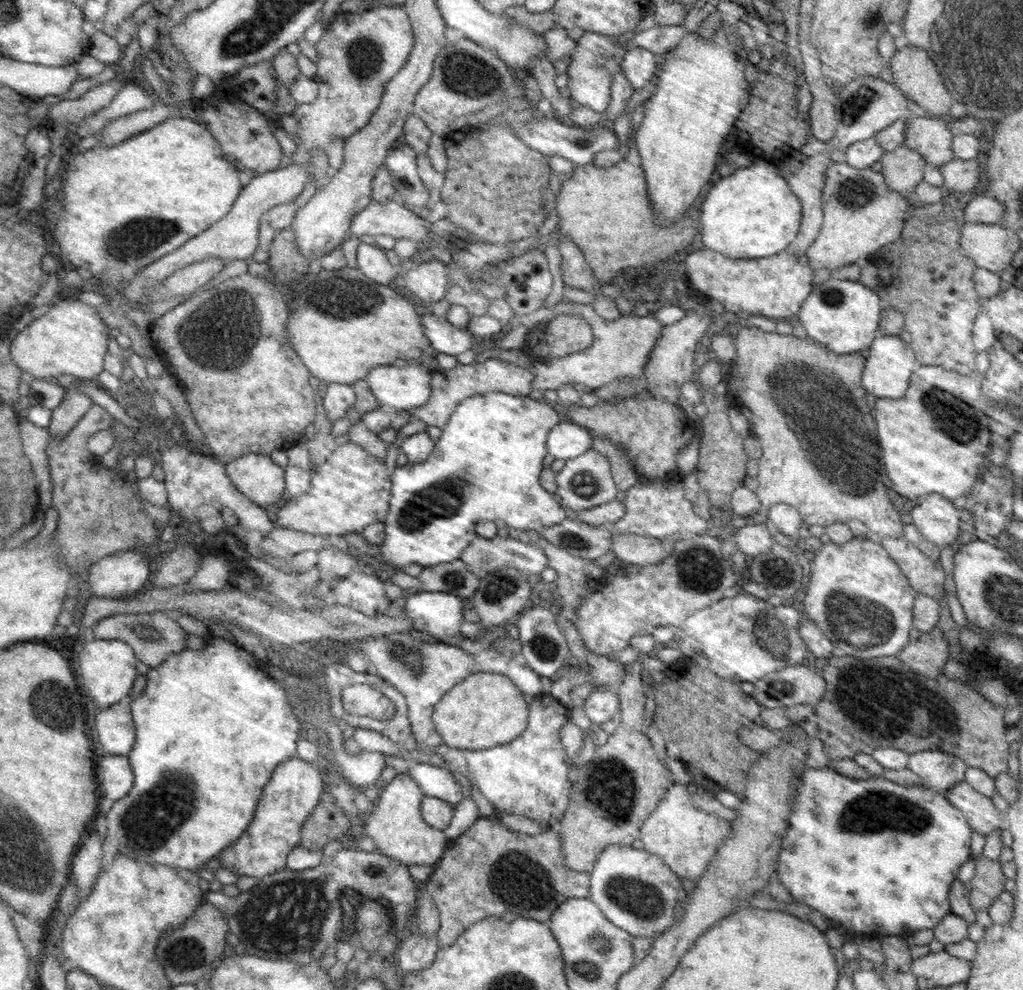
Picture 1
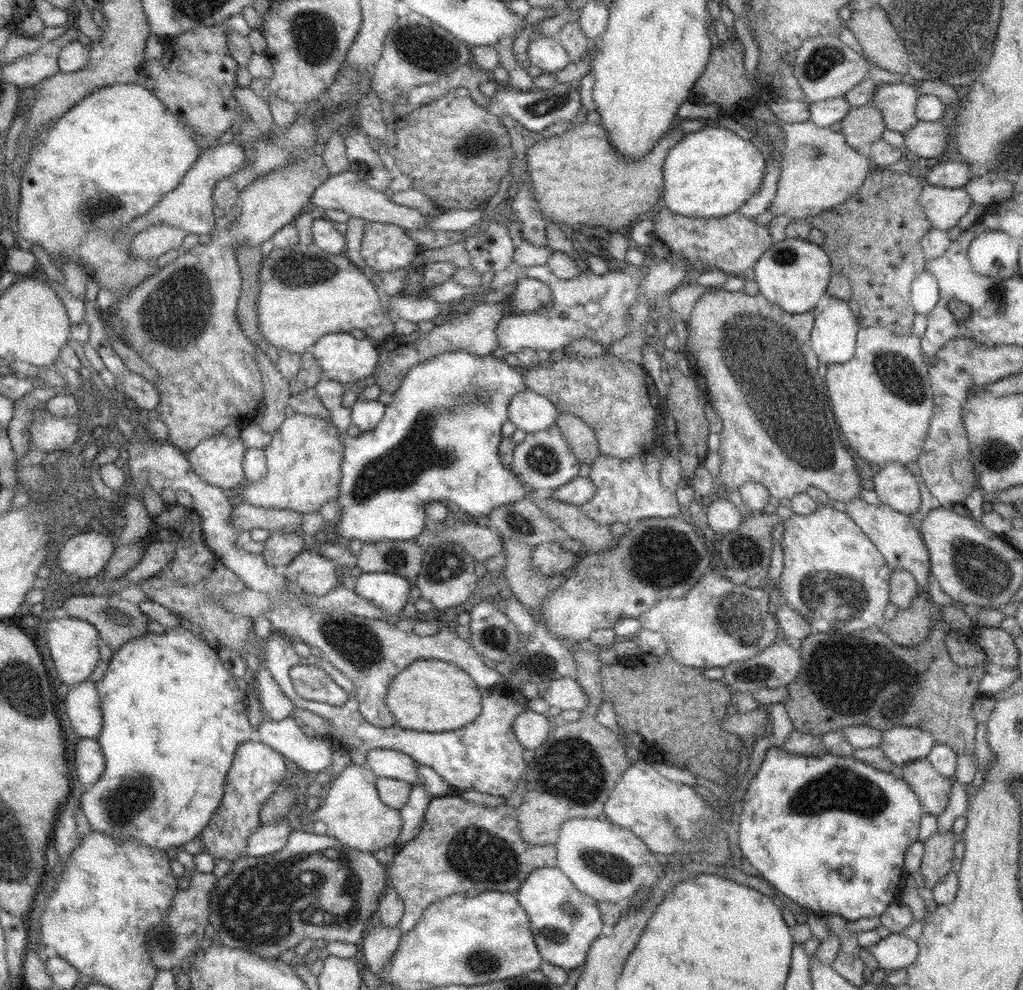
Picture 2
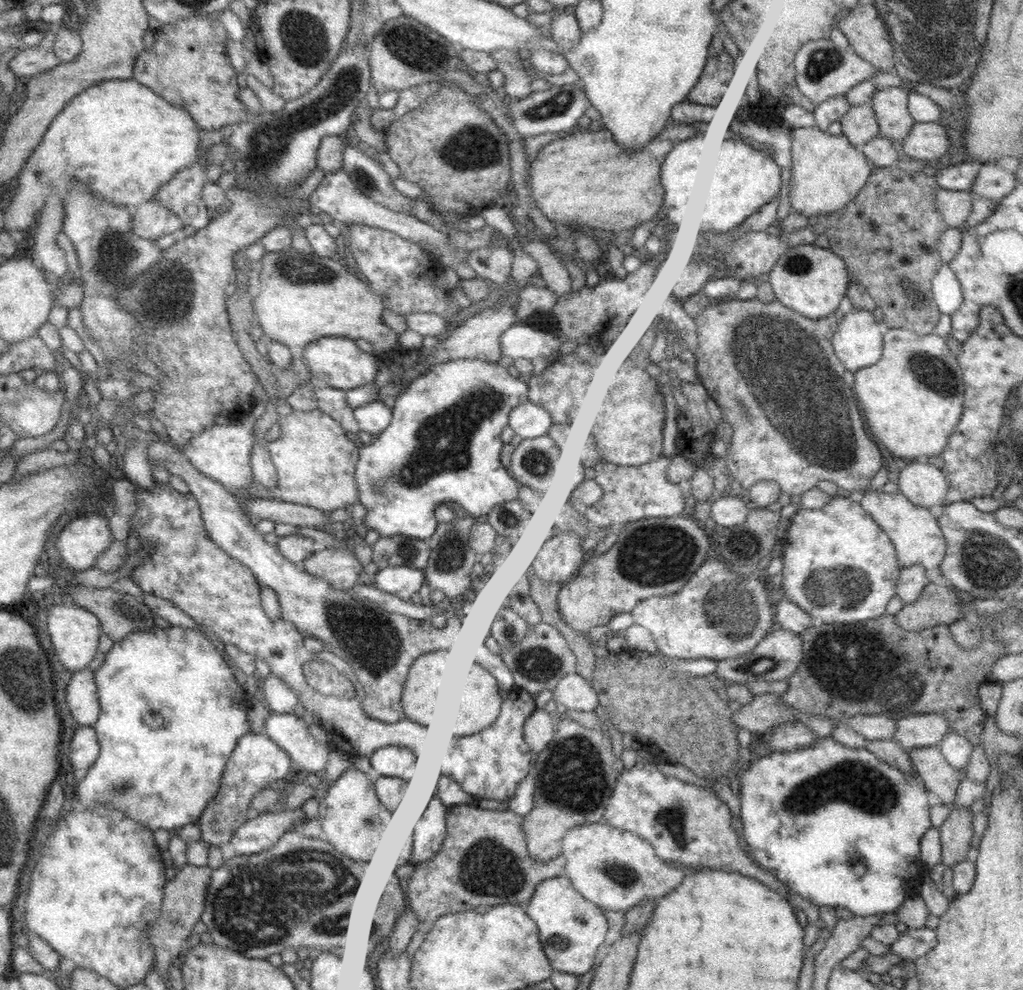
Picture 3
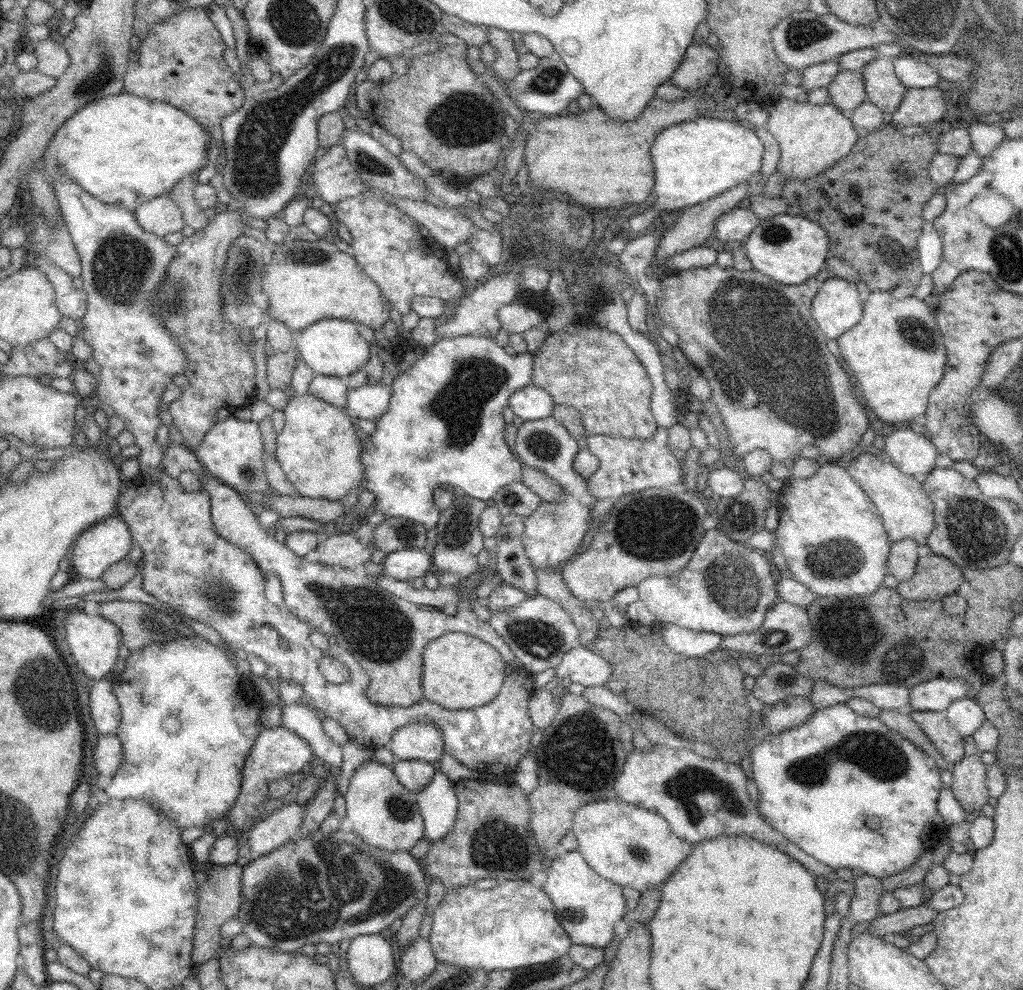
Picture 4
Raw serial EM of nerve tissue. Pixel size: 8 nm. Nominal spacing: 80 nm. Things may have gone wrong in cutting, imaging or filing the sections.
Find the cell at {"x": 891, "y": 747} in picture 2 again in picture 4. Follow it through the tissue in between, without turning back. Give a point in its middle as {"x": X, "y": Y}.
{"x": 935, "y": 696}

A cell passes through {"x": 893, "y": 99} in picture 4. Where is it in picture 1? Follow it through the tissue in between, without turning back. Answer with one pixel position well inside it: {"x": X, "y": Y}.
{"x": 934, "y": 140}

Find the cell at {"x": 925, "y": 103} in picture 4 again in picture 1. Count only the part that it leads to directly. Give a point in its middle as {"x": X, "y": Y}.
{"x": 961, "y": 176}

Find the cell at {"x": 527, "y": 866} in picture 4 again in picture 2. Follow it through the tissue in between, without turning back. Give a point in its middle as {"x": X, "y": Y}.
{"x": 462, "y": 847}

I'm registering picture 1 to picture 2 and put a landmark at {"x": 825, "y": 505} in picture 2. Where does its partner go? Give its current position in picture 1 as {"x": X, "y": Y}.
{"x": 861, "y": 535}

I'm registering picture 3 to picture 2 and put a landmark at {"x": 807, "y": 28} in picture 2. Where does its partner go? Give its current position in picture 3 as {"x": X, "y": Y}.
{"x": 803, "y": 33}

